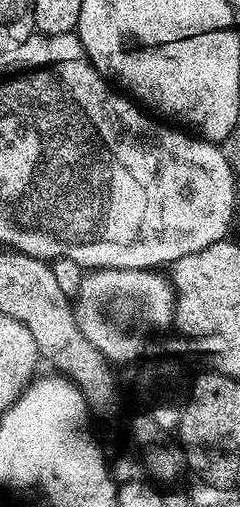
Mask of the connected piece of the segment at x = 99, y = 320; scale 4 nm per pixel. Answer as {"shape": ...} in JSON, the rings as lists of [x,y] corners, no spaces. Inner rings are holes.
{"shape":[[[101,266],[81,279],[72,302],[80,309],[75,315],[79,331],[97,347],[101,356],[109,364],[133,364],[147,352],[151,333],[153,336],[172,320],[170,307],[173,299],[173,286],[157,270]]]}

